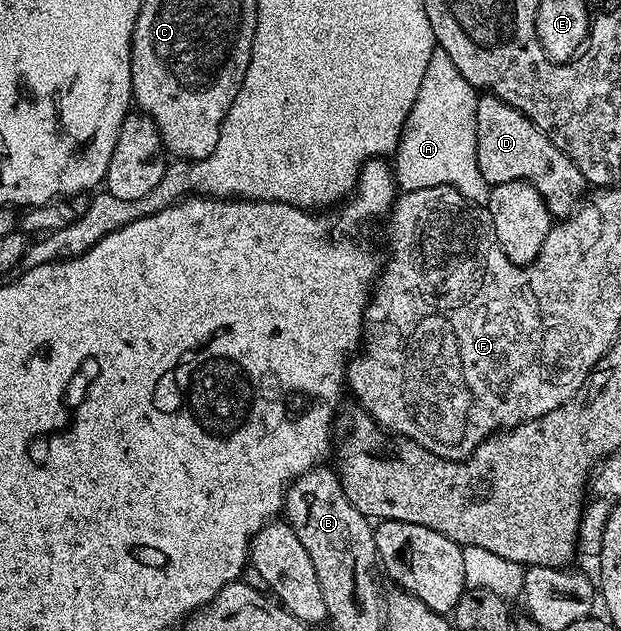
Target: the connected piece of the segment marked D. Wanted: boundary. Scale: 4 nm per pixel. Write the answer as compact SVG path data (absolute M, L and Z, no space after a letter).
M492 94L478 95L477 102L478 166L486 182L492 186L525 180L539 190L550 217L564 218L574 211L582 199L581 191L587 188L587 181L575 162L571 162L571 158L567 158L567 154L563 154L559 146L555 146L551 138L515 106Z

